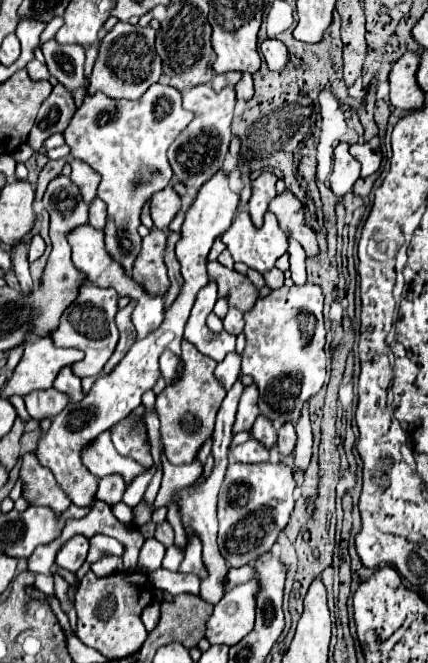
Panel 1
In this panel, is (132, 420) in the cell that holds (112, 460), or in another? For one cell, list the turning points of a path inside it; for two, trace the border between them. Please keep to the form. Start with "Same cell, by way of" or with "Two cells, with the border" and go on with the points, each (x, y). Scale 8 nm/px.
Two cells, with the border (111, 430), (111, 444), (114, 444), (116, 451), (122, 455), (134, 458), (138, 463), (149, 468)

